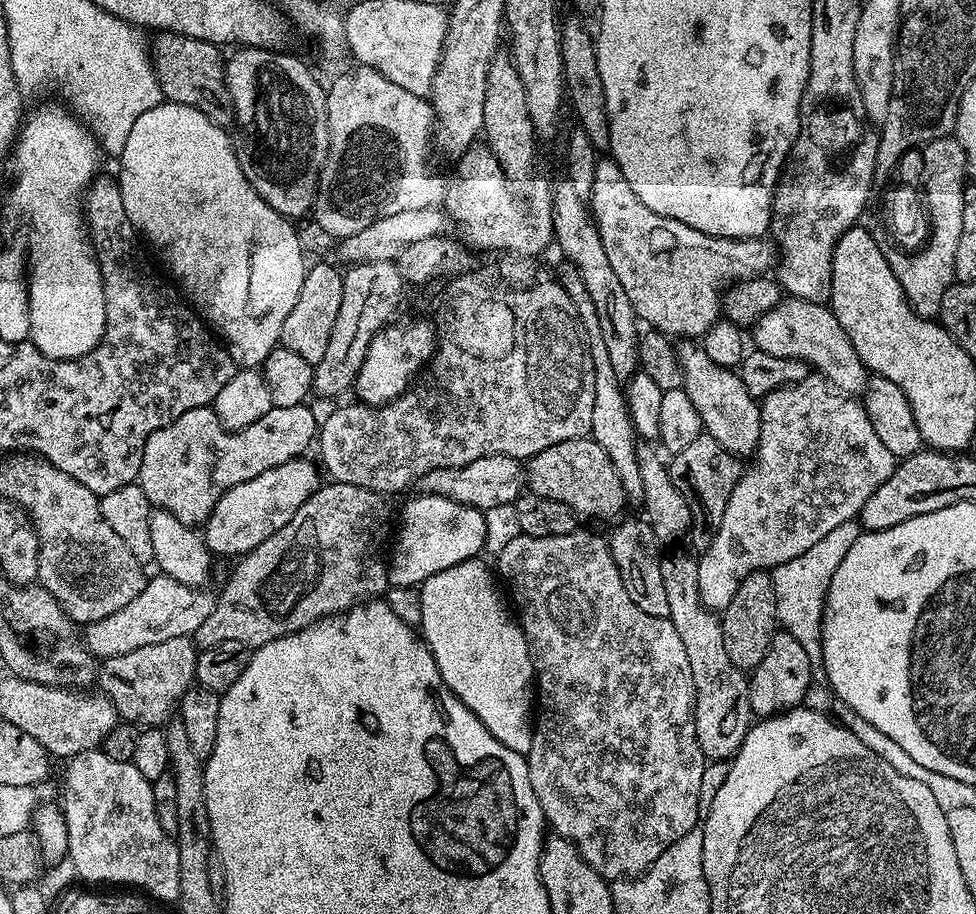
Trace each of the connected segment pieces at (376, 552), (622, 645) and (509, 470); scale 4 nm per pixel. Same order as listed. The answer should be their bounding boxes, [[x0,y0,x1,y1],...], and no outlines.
[[194,483,390,650],[496,530,706,882],[418,452,526,510]]

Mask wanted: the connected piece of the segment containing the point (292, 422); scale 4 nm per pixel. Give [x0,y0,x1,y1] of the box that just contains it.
[138,403,318,526]

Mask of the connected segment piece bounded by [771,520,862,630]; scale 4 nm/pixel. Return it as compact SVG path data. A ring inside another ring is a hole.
M856 520L842 522L842 526L834 526L830 534L824 535L819 542L814 542L814 546L798 554L798 558L790 558L790 562L782 562L771 569L776 603L776 623L781 629L791 629L792 620L805 620L812 626L820 625L824 617L824 603L830 586L830 578L834 578L834 570L842 566L842 558L846 558L846 550L854 546L861 531Z

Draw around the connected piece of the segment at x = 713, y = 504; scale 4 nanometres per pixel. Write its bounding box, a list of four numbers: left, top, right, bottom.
[668,434,741,546]

